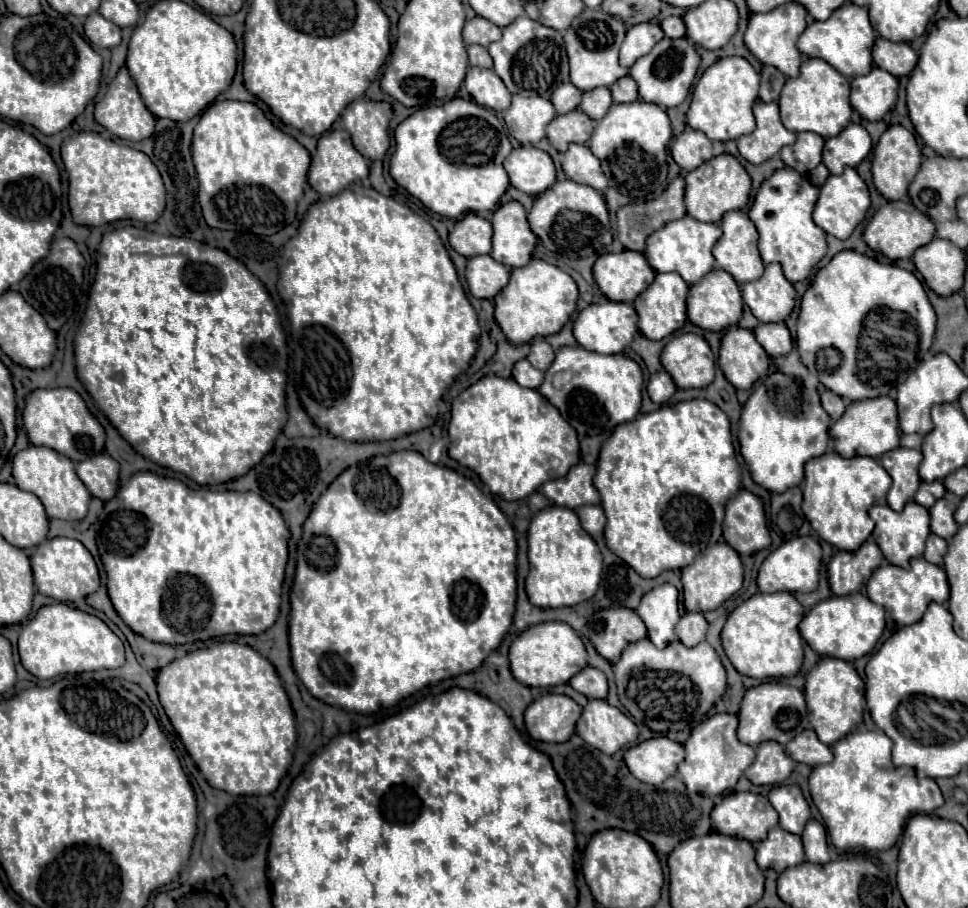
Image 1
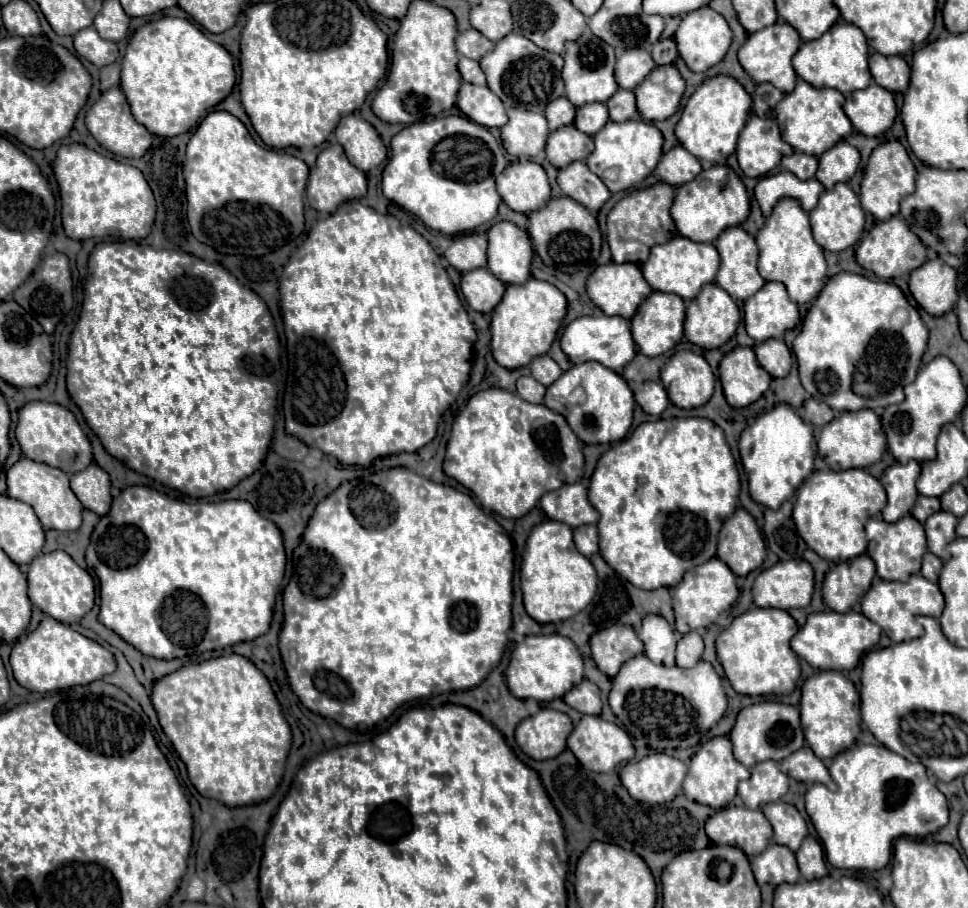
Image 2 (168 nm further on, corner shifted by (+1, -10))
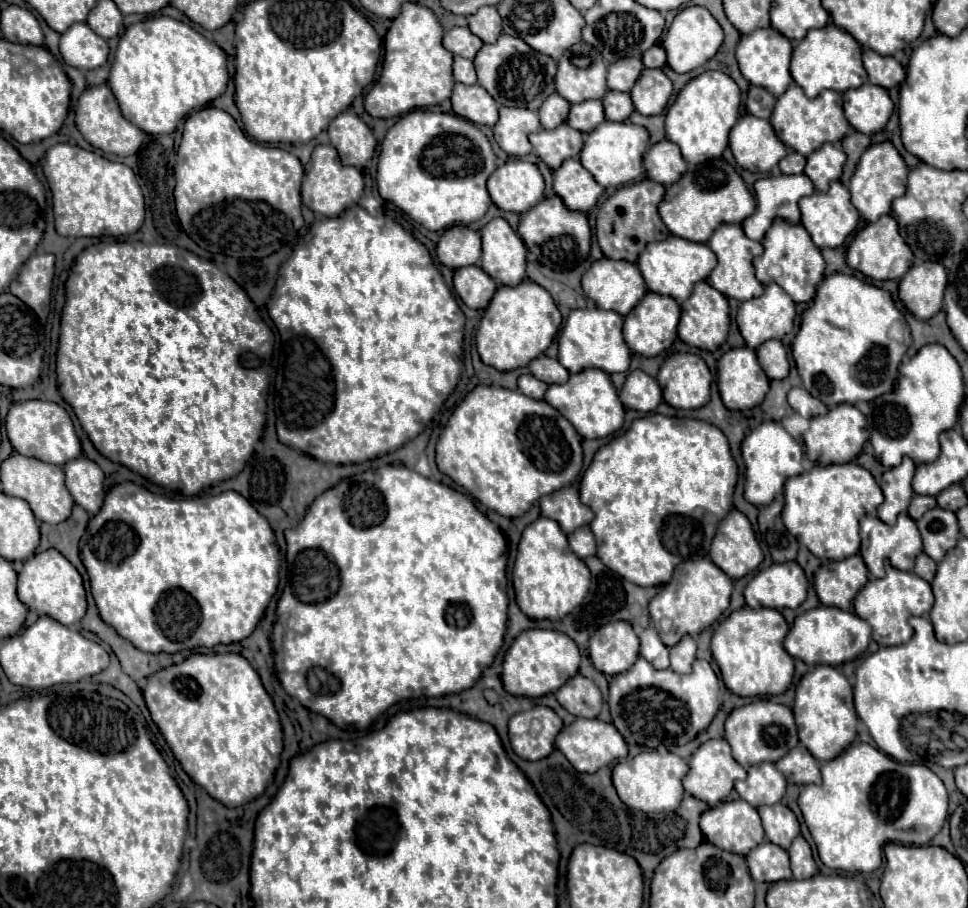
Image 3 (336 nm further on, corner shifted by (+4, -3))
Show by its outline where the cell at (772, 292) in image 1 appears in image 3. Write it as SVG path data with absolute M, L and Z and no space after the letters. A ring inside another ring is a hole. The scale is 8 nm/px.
M770 283L760 297L740 303L736 323L746 347L758 349L768 339L788 335L794 329L794 315L794 301L782 287Z

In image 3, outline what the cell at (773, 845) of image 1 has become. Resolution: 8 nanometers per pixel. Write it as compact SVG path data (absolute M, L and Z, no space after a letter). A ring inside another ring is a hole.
M764 841L758 847L754 847L746 855L746 863L748 863L750 875L756 883L760 883L760 881L774 883L774 881L792 877L788 853L770 841Z

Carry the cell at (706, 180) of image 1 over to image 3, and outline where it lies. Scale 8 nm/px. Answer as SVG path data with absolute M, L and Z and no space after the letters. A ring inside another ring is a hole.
M712 159L690 165L674 185L666 187L666 195L658 205L658 213L672 235L694 243L706 243L714 229L722 223L742 223L756 209L756 199L748 191L742 177L724 159Z

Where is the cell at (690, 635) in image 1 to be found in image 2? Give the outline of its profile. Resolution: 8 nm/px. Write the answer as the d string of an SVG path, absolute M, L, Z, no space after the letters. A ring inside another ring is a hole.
M687 632L677 642L677 666L691 668L701 660L703 654L703 638L699 632Z

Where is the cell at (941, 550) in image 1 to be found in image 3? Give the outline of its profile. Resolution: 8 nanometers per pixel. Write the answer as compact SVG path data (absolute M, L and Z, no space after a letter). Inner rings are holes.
M920 553L920 555L916 557L916 567L914 567L914 573L916 573L918 577L922 577L924 581L932 583L934 573L936 573L936 563L934 563L934 561L932 561L926 553Z

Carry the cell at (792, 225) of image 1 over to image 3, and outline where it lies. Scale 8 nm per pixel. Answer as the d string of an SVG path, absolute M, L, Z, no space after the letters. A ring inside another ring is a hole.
M778 219L766 233L764 241L764 255L760 255L754 261L756 267L756 277L762 285L776 283L780 285L794 303L808 303L814 293L818 283L824 279L824 259L820 249L810 241L810 235L802 225L790 225L782 219Z

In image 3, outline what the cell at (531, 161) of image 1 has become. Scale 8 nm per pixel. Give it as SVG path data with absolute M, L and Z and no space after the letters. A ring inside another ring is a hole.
M510 159L488 177L490 199L502 209L524 213L544 199L544 179L536 165Z

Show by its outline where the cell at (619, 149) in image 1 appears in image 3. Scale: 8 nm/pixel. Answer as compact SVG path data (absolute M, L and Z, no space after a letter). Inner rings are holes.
M604 121L600 123L592 133L586 135L584 147L580 151L580 163L586 171L598 181L602 187L618 187L624 183L630 183L642 175L642 155L648 149L648 131L640 125L634 125L630 121L624 123L612 123Z

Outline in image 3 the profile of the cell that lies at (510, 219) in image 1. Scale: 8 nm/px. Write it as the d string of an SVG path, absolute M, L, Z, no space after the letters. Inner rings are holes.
M492 219L482 235L480 267L500 285L518 285L526 277L526 245L520 235L502 219Z

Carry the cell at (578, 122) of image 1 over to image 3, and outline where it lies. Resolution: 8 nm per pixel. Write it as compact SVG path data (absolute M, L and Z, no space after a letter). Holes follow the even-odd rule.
M562 123L560 127L548 131L542 129L534 135L530 135L530 143L536 149L536 155L550 167L558 169L558 165L564 159L576 157L584 145L582 133L572 129L568 123Z

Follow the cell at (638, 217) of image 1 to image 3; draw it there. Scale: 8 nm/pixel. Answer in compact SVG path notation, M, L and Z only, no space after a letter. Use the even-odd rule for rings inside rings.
M642 179L632 185L620 187L600 209L596 217L596 239L608 259L638 261L640 251L652 241L664 241L670 233L658 215L658 203L664 197L664 187L650 179Z

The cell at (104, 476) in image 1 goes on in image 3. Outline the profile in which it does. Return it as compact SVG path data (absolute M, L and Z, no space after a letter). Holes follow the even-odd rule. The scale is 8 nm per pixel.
M78 457L64 465L64 473L66 473L66 487L76 505L86 509L90 515L96 515L104 501L102 469L94 461Z

